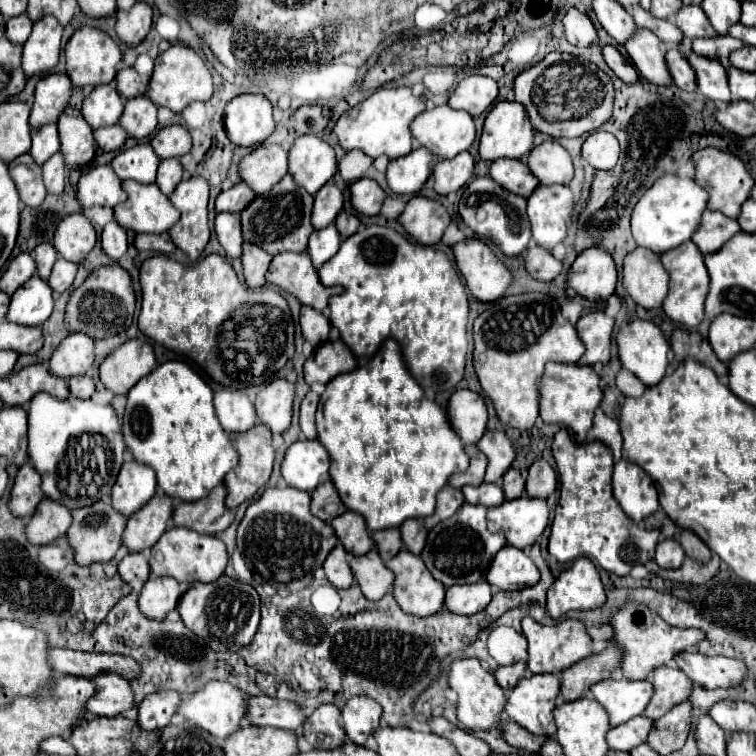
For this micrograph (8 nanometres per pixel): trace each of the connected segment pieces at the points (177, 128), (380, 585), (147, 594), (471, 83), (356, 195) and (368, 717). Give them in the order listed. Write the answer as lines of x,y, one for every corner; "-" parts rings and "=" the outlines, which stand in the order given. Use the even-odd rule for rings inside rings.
169,125
151,139
151,145
161,159
181,157
191,149
191,135
183,125
=
375,549
363,557
351,557
351,569
353,569
353,575
357,577
357,583
363,595
371,601
381,599
393,587
395,575
391,569
383,565
=
151,575
139,595
139,609
151,619
163,619
181,599
179,583
173,577
=
485,75
463,77
449,95
449,107
465,109
473,119
485,113
497,99
497,83
=
359,179
351,185
351,203
363,215
377,215
385,197
385,191
373,179
=
351,697
341,707
341,723
345,735
357,745
363,745
365,739
371,735
371,731
377,729
379,717
381,717
381,707
377,701
369,697

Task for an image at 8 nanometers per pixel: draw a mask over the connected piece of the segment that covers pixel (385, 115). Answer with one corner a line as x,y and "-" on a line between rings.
383,87
367,97
363,103
355,105
351,111
339,117
335,125
335,135
339,137
339,145
345,151
361,149
369,157
387,155
389,159
403,157
413,149
411,121
425,111
425,97
417,97
411,87

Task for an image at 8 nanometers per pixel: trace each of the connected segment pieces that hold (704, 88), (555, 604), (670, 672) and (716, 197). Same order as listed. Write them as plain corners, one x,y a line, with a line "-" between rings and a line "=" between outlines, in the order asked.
693,51
685,53
689,65
695,71
697,77
697,89
711,101
715,103
729,103
731,101
731,93
727,87
727,71
725,67
717,61
717,59
709,59
709,57
701,57
=
579,557
547,591
547,611
553,619
563,617
571,609
595,609
603,603
603,583
595,565
587,557
=
671,665
657,667
651,675
651,683
653,683
653,697
641,715
653,721
665,715
665,711
669,711
671,707
683,703
693,689
691,681
683,675
683,671
=
713,147
697,151
693,163
695,163
695,169
697,169
695,181
701,187
705,187
709,191
709,195
711,195
711,199
707,203
707,209
721,211
723,215
727,215
731,219
737,219
739,213
741,213
743,201
747,201
751,197
751,189
755,187
755,179
751,177
751,173
745,167
745,163
735,155
723,153
723,151
713,149

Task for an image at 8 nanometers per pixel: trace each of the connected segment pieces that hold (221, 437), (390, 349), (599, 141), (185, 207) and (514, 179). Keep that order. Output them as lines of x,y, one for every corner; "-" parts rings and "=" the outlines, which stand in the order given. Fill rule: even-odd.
183,360
159,365
127,393
123,437
133,457
155,469
159,487
183,501
207,497
239,463
239,451
217,419
211,387
=
387,339
365,365
341,373
327,383
323,393
323,427
317,439
331,455
329,475
343,503
365,517
369,531
401,527
401,523
411,517
429,517
435,511
435,497
445,487
447,479
453,473
466,471
470,464
445,411
425,397
423,387
409,373
395,339
=
605,131
591,133
583,143
583,157
591,167
607,171
615,167
619,159
619,141
615,139
615,135
=
191,177
181,181
171,195
171,203
181,211
177,225
169,229
173,243
183,249
191,261
195,261
209,241
207,221
209,183
203,177
=
497,159
491,163
489,177
495,179
501,187
515,195
529,197
533,189
539,185
535,175
529,171
529,167
523,161
517,159

